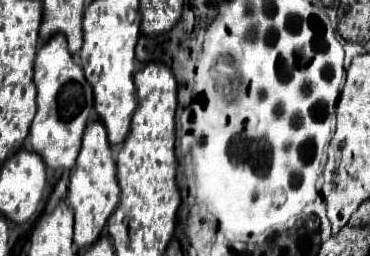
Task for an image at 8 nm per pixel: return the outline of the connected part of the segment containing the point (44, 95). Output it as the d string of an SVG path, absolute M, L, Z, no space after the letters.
M63 34L47 40L37 50L33 82L37 86L37 114L33 118L29 138L25 139L25 147L39 154L53 170L73 170L81 150L83 132L93 110L93 90L85 80L81 66L69 54Z

